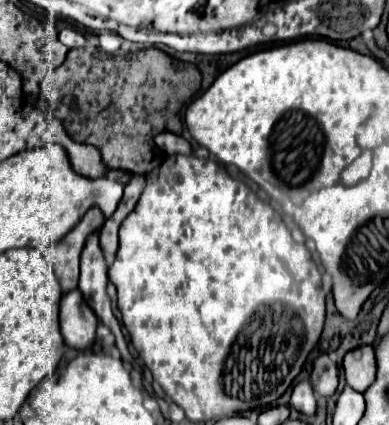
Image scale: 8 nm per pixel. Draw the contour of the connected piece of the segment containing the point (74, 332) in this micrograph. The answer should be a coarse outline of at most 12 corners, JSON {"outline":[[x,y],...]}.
{"outline":[[78,289],[60,303],[60,329],[72,349],[96,339],[96,313]]}

